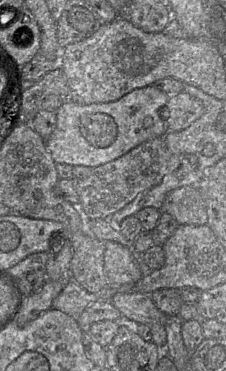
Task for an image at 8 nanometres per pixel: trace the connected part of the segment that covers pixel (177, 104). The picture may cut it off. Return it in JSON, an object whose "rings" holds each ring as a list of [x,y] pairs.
{"rings":[[[183,91],[170,95],[166,106],[161,111],[161,116],[167,122],[168,131],[182,131],[196,122],[204,112],[203,103]]]}

